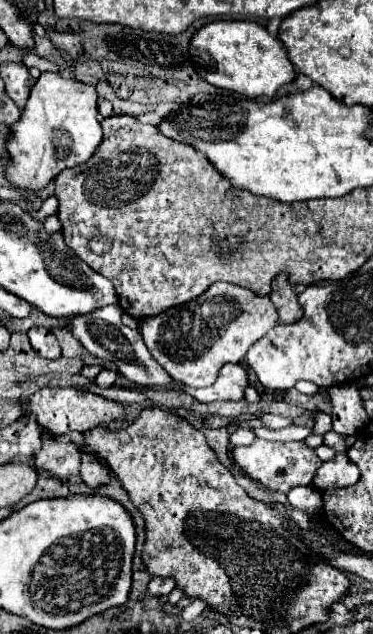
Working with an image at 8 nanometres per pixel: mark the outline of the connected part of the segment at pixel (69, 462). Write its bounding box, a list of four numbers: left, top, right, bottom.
[36,432,80,480]

